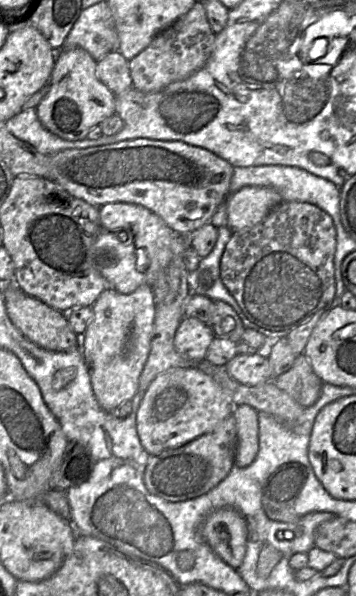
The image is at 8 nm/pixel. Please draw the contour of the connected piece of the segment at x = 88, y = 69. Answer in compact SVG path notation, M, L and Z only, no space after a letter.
M75 47L56 52L47 95L36 107L42 125L68 141L83 140L89 131L114 115L115 95L99 79L97 61L84 49Z

